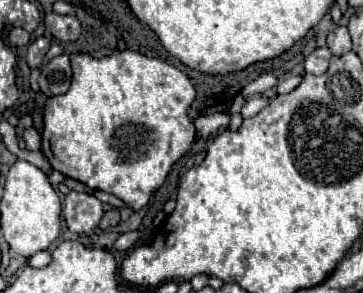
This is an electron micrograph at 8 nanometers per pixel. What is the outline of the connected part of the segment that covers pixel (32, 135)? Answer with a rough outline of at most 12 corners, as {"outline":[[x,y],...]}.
{"outline":[[35,128],[25,130],[25,150],[39,150],[41,136]]}

